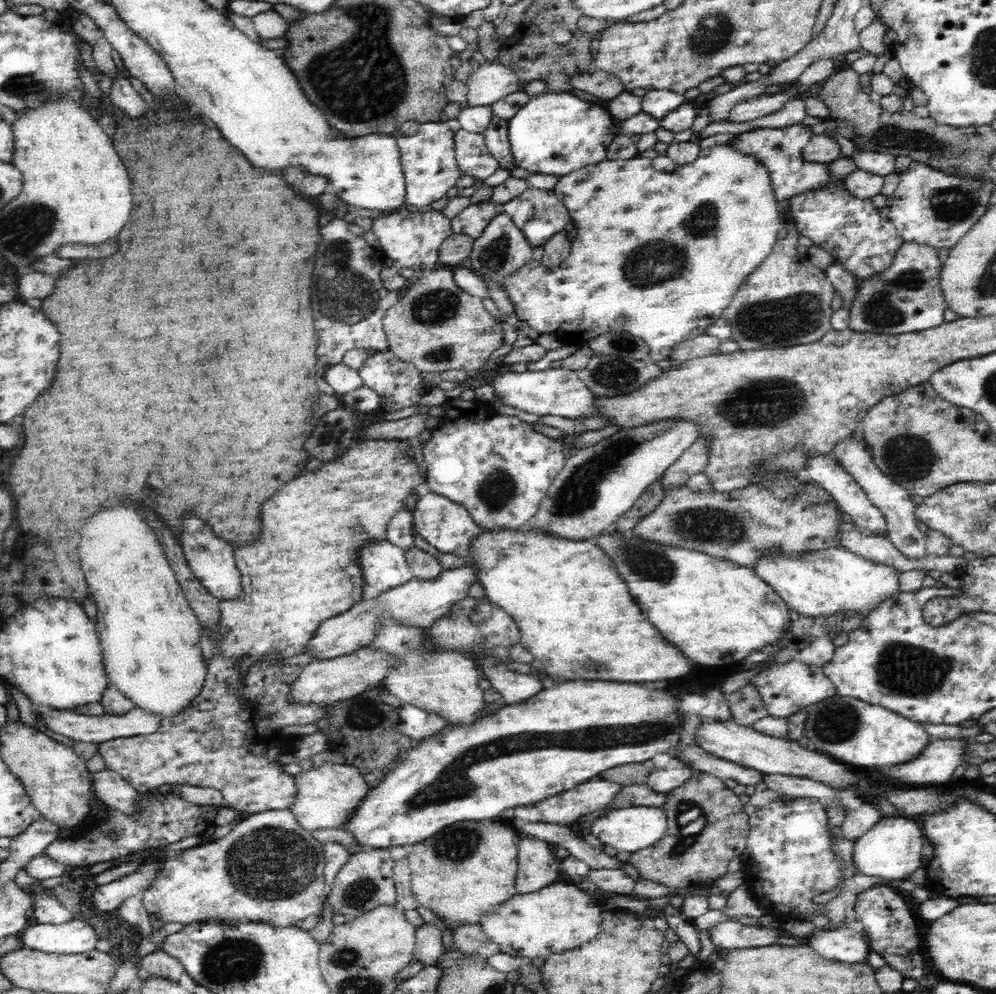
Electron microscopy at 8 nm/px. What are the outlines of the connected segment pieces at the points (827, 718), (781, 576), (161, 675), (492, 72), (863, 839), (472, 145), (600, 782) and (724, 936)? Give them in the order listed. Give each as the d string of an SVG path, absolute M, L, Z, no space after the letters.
M838 694L805 708L807 749L856 766L889 767L914 758L928 742L922 725L890 709Z
M827 546L799 553L784 553L765 548L755 557L751 569L780 596L788 609L806 616L830 615L844 611L846 616L864 614L887 596L900 592L899 572L876 564L845 548Z
M116 504L92 514L84 524L80 538L78 558L98 610L98 632L107 680L138 708L163 718L180 712L200 692L207 664L198 644L198 617L188 604L154 530L134 508Z
M497 60L485 62L465 82L469 106L490 106L511 92L520 90L517 74Z
M885 816L862 836L853 840L852 862L859 874L876 876L882 880L906 880L922 864L922 826L916 820L903 816Z
M460 129L454 133L455 159L461 174L468 174L476 180L488 178L499 167L499 162L492 158L484 133L478 134Z
M598 774L585 780L582 784L577 784L572 788L566 789L564 792L547 796L542 800L530 804L516 805L514 808L514 819L527 820L528 822L549 822L554 824L575 825L576 820L584 814L590 814L601 808L612 800L616 793L620 790L621 784L606 780L602 775Z
M723 920L710 930L711 940L716 949L743 950L761 948L780 942L782 932L764 926L744 926L736 920Z

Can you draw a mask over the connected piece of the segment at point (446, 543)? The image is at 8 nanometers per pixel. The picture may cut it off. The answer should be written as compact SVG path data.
M430 492L427 495L419 496L416 508L413 512L414 526L416 532L428 543L434 546L441 553L450 553L464 558L471 540L478 534L481 528L473 522L468 510L450 500L446 496Z

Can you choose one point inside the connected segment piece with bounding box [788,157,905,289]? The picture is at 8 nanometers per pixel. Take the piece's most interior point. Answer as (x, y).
(850, 229)

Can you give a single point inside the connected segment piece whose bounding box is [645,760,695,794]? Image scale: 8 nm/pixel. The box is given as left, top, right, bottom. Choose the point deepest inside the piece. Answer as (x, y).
(662, 781)

